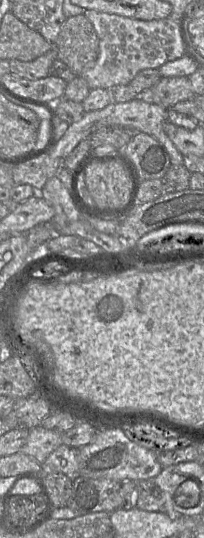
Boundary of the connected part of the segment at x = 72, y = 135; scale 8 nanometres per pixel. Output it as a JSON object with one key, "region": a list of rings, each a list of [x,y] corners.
{"region":[[[138,98],[123,103],[110,103],[101,110],[85,112],[79,121],[70,124],[68,130],[56,143],[50,155],[64,160],[83,139],[90,138],[90,135],[102,126],[123,126],[131,128],[136,132],[144,132],[156,138],[164,145],[168,152],[171,165],[181,166],[186,164],[186,158],[178,151],[177,147],[165,133],[164,124],[166,121],[167,109],[156,103],[147,103]]]}

